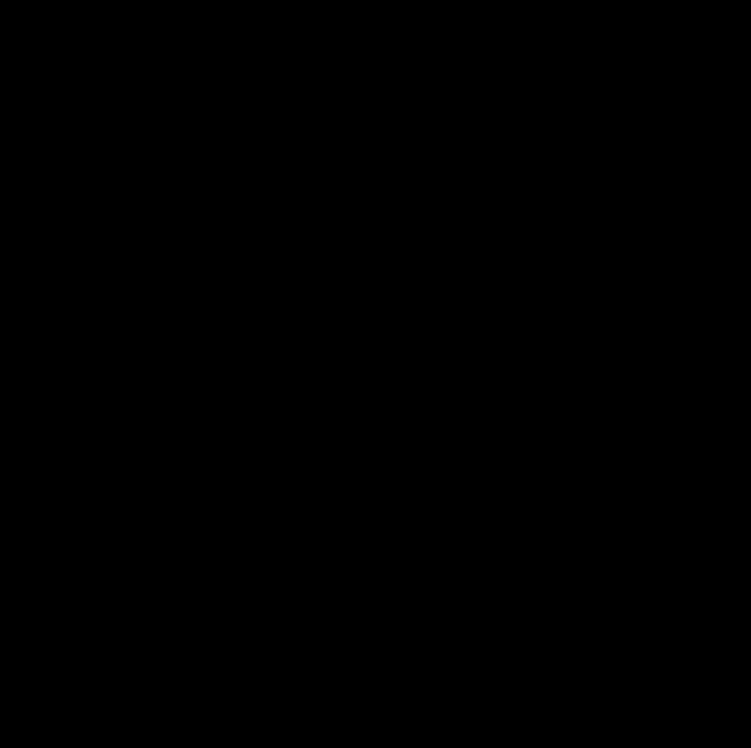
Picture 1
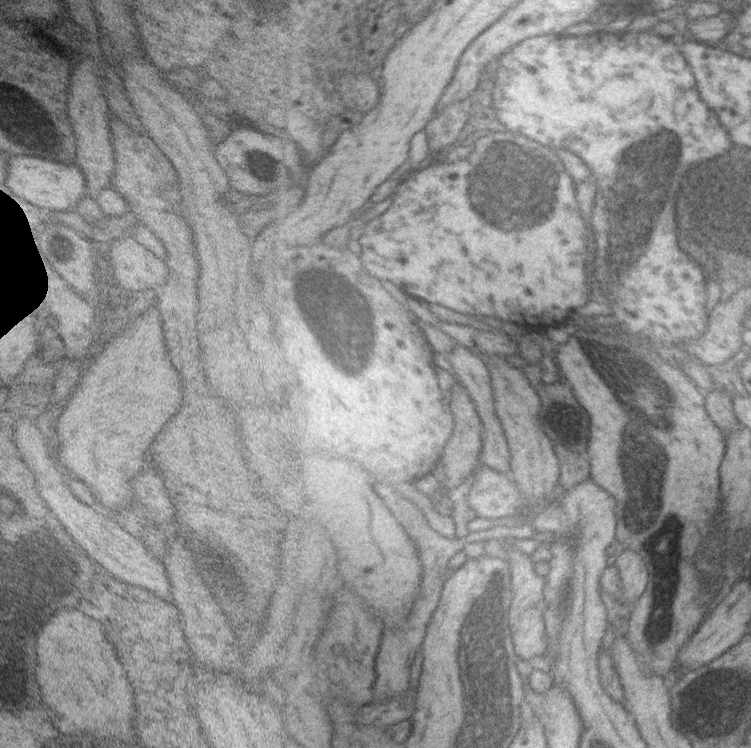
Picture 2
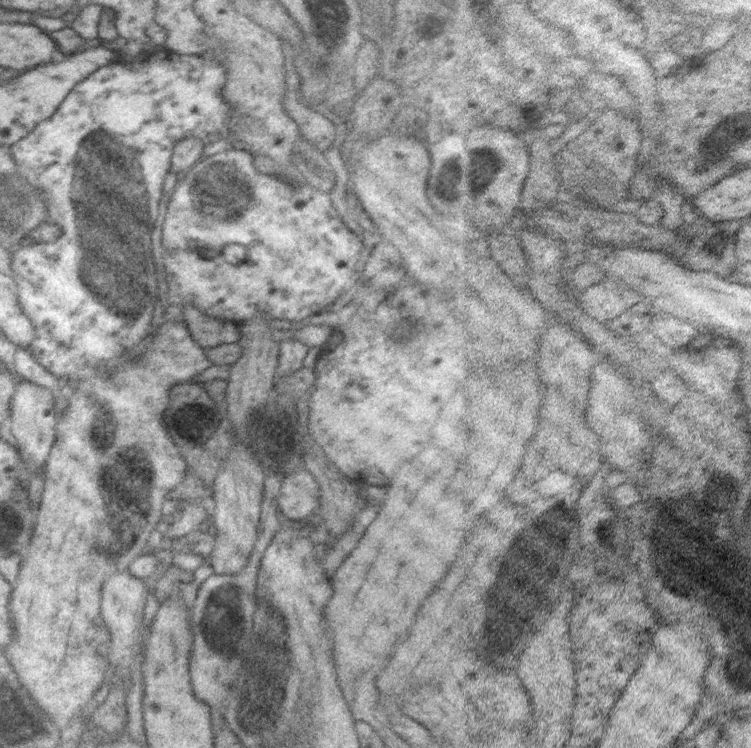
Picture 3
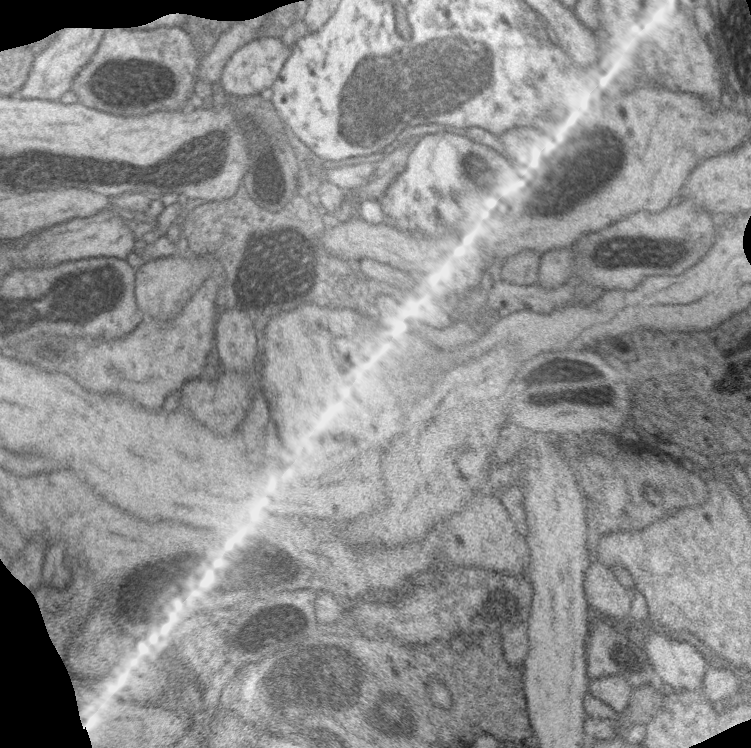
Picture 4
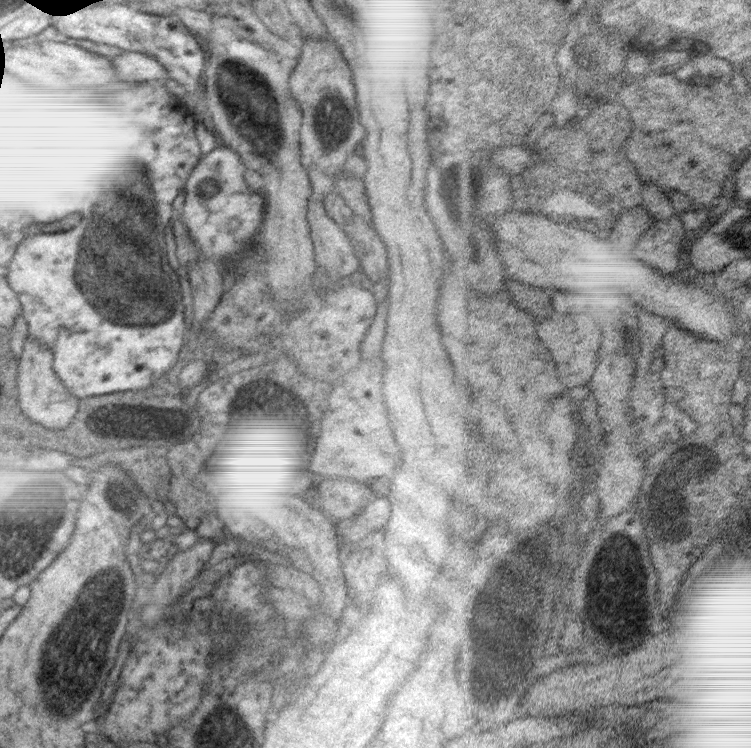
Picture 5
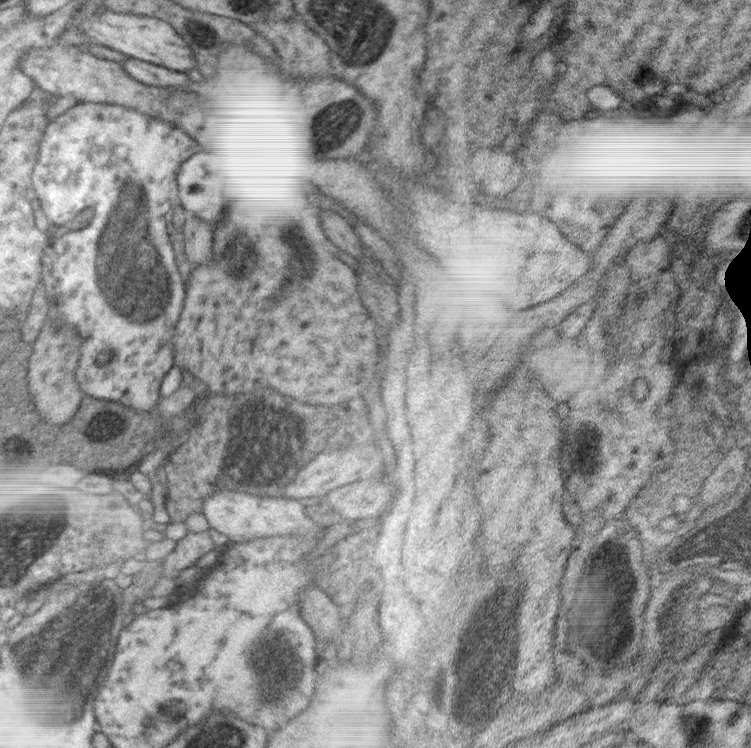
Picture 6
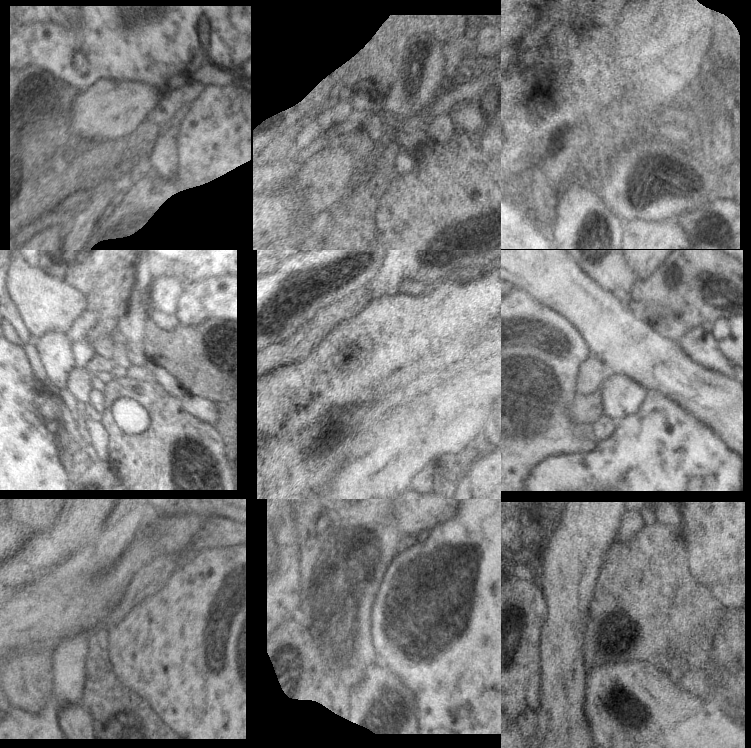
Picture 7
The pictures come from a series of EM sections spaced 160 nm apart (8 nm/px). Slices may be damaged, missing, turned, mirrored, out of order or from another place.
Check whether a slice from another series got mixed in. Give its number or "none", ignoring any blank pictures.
none

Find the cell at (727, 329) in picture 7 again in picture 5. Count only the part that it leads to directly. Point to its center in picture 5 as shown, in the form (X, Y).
(167, 39)

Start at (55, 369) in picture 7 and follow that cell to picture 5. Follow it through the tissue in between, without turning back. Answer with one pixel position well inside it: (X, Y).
(182, 570)

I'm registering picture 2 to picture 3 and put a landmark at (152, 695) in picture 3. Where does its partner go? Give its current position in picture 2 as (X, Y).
(582, 696)

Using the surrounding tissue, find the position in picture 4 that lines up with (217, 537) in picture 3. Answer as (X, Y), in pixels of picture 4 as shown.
(172, 249)

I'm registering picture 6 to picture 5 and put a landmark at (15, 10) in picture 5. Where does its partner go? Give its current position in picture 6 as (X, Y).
(4, 5)

